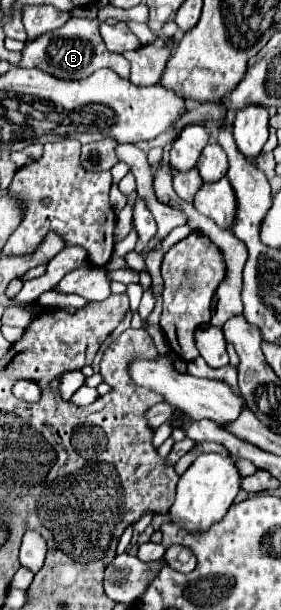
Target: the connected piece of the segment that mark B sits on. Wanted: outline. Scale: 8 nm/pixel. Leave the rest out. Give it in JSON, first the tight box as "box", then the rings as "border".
{"box":[17,17,129,81],"border":[[[71,17],[63,27],[49,31],[45,35],[39,35],[33,39],[33,43],[27,43],[21,51],[21,61],[17,67],[37,67],[57,79],[77,81],[89,77],[97,69],[111,69],[121,77],[129,77],[129,61],[123,55],[109,53],[99,37],[99,21],[97,19],[83,19],[83,17]]]}

